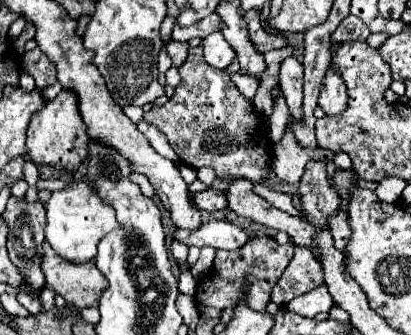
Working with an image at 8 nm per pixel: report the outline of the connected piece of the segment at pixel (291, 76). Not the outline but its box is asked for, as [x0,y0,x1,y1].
[280,57,304,123]

